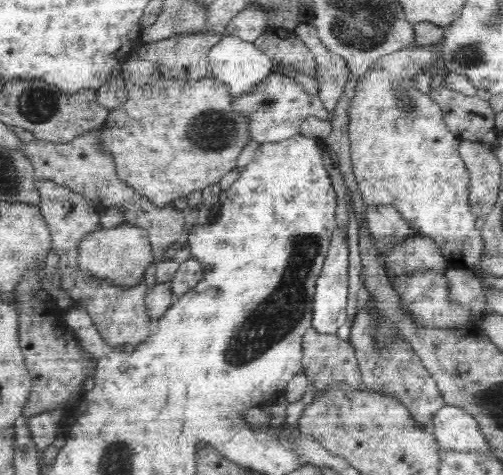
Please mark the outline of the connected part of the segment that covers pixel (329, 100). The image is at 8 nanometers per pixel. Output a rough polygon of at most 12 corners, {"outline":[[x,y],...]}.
{"outline":[[312,22],[294,28],[311,49],[318,96],[329,119],[347,83],[348,63],[328,51]]}

